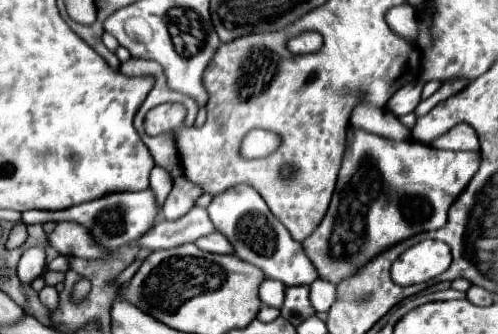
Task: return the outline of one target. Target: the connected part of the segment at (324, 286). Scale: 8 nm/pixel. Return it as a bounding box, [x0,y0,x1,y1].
[311,279,337,311]

